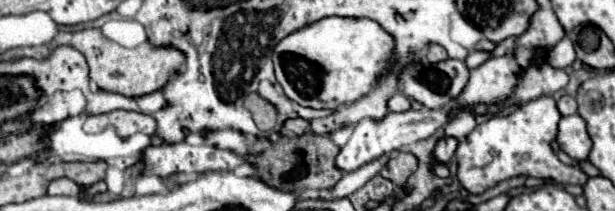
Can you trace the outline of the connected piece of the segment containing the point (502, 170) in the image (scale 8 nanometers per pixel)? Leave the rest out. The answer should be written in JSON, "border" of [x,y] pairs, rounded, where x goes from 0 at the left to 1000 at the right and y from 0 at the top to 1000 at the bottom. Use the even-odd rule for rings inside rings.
{"border":[[[885,455],[839,512],[826,550],[807,550],[777,588],[764,626],[764,645],[758,645],[741,701],[748,872],[764,919],[784,919],[793,891],[803,891],[810,863],[839,834],[885,844],[904,872],[950,882],[956,863],[956,825],[914,777],[904,720],[898,711],[898,673],[904,664],[911,559],[914,550],[904,512],[901,464]]]}

